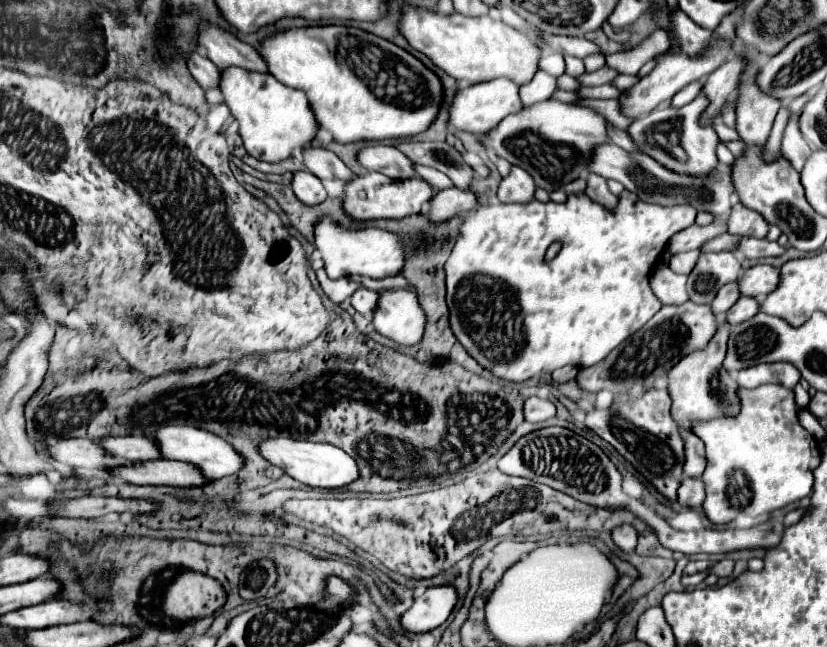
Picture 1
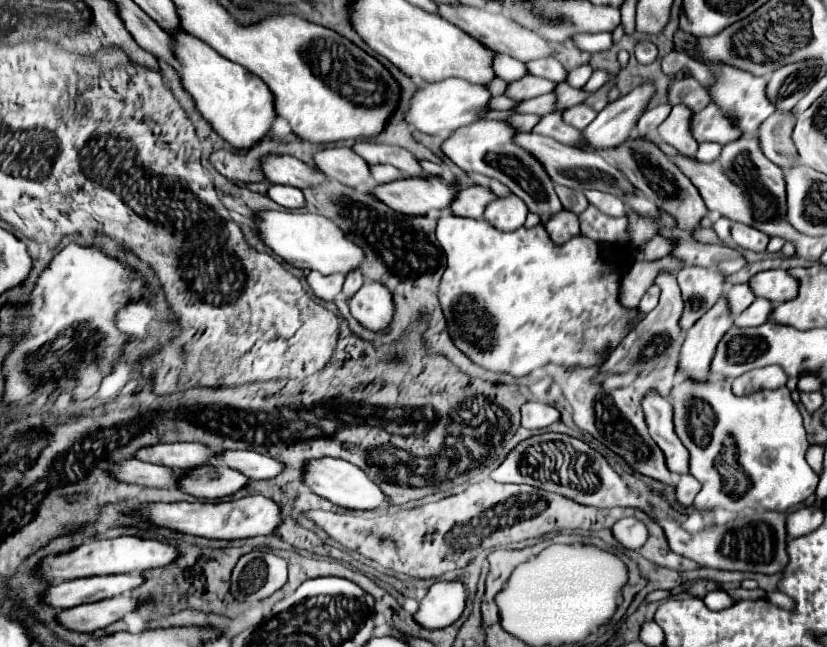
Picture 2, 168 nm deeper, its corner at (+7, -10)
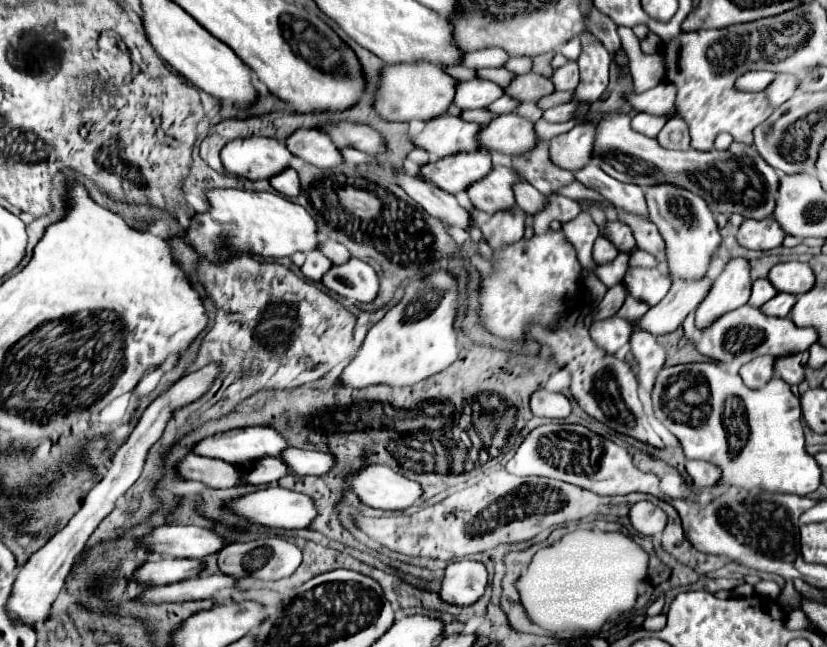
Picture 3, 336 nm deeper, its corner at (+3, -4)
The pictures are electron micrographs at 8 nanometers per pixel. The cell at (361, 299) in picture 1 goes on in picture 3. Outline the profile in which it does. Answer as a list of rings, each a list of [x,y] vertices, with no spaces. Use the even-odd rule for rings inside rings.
[[[331,239],[323,241],[319,251],[325,253],[335,265],[343,265],[343,263],[347,263],[347,261],[351,259],[351,253],[345,249],[345,245],[341,245],[341,243],[337,243],[337,241],[331,241]]]

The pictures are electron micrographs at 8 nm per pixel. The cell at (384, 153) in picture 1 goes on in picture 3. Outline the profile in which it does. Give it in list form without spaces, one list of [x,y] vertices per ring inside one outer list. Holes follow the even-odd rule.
[[[297,129],[285,143],[293,155],[319,169],[333,169],[345,161],[331,137],[315,129]]]

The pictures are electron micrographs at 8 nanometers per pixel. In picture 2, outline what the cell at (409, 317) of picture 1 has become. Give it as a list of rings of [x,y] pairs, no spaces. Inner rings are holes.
[[[371,281],[347,301],[351,315],[367,329],[381,331],[393,319],[393,297],[381,283]]]

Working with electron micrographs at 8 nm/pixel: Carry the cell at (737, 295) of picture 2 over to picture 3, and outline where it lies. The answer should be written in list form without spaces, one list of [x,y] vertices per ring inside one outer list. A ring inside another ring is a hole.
[[[757,279],[753,281],[751,287],[751,297],[749,297],[749,305],[751,307],[761,307],[765,301],[769,301],[773,295],[777,295],[775,287],[769,283],[769,279]]]

